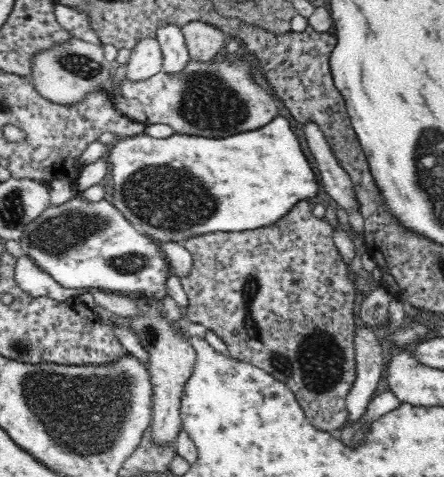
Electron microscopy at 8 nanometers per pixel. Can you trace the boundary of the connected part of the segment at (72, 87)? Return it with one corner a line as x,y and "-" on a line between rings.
73,38
68,44
51,46
49,50
35,54
29,78
48,101
61,106
77,106
89,95
103,90
103,84
113,73
111,62
105,59
102,47

